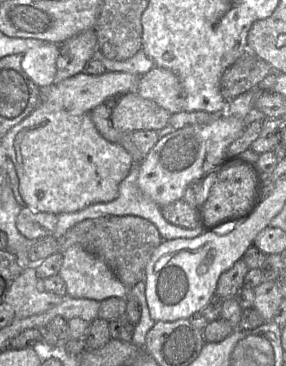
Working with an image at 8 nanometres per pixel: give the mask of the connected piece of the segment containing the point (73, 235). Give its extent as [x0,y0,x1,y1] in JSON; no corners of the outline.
[57,215,163,288]

